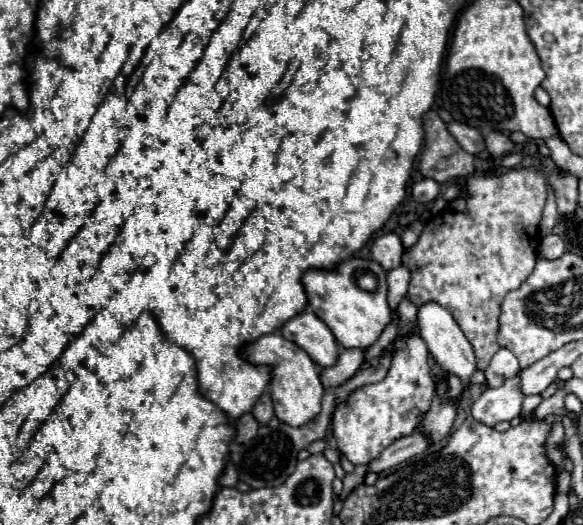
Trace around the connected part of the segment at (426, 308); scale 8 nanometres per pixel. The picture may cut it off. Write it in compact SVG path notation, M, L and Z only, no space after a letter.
M428 301L428 303L418 307L418 331L420 331L420 337L426 341L428 351L436 359L436 363L446 373L456 373L462 379L462 383L468 385L470 375L476 371L476 359L474 359L474 353L472 353L468 339L460 331L454 317L444 307L440 307L436 301Z

